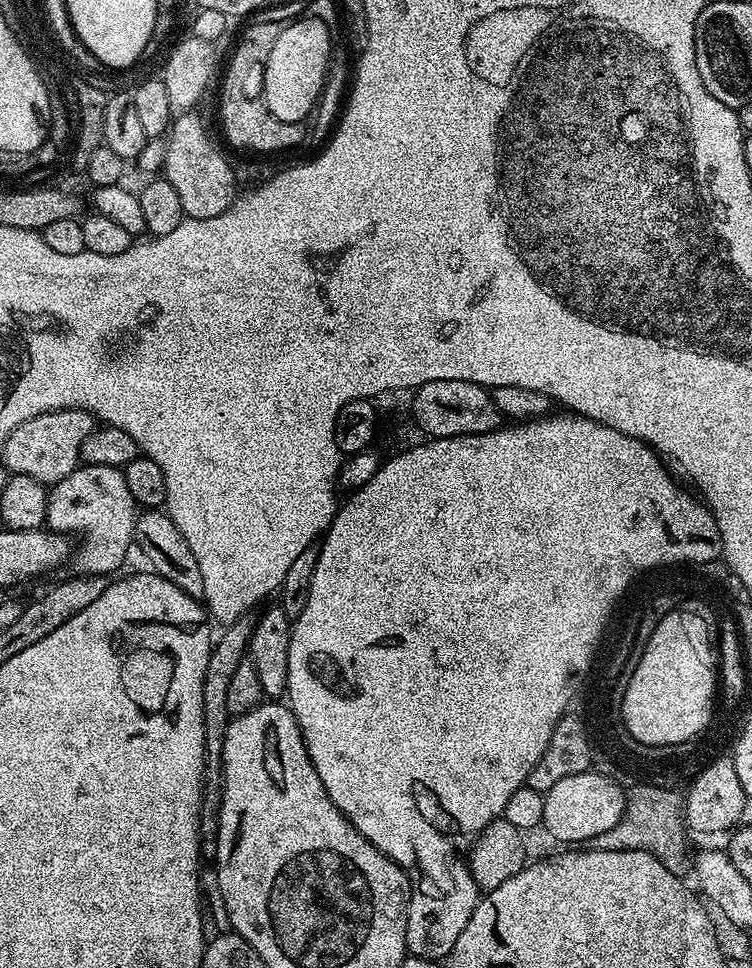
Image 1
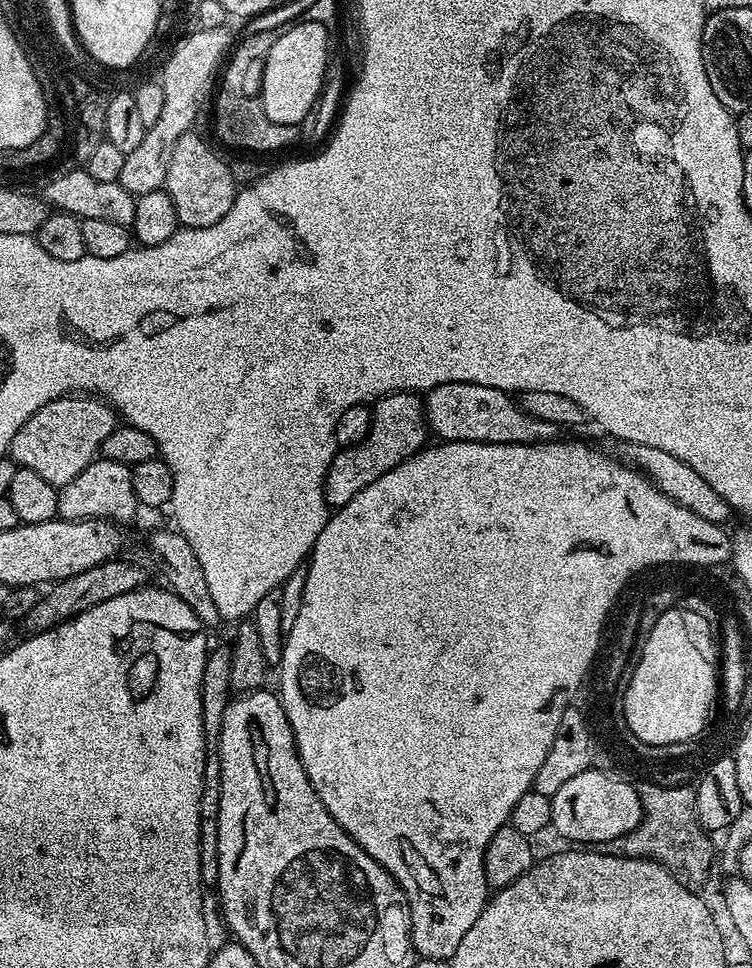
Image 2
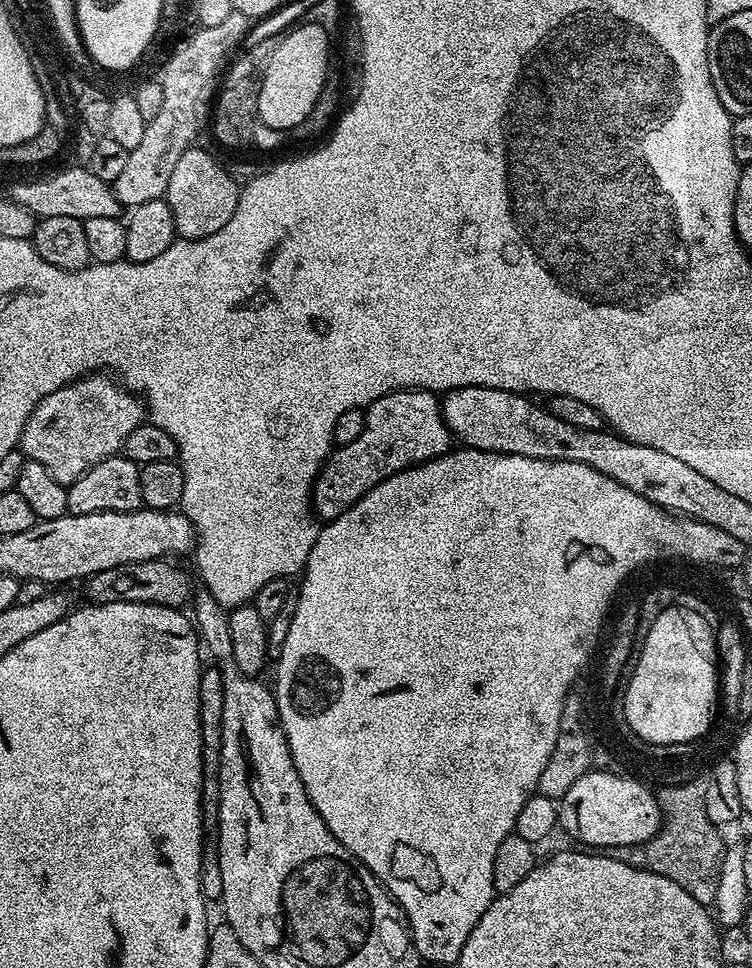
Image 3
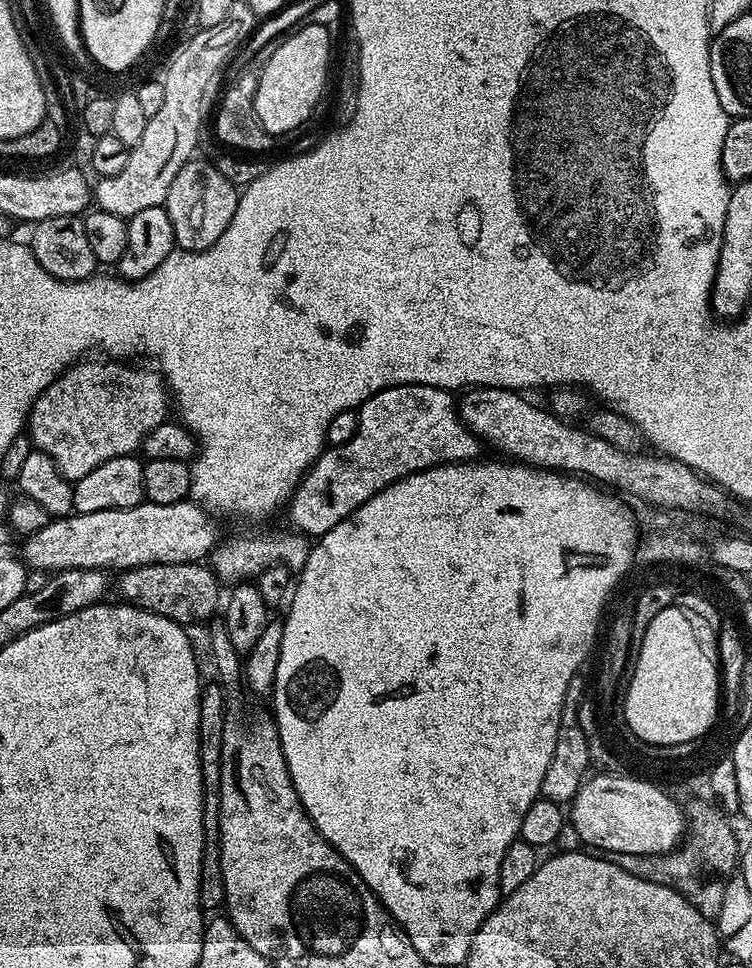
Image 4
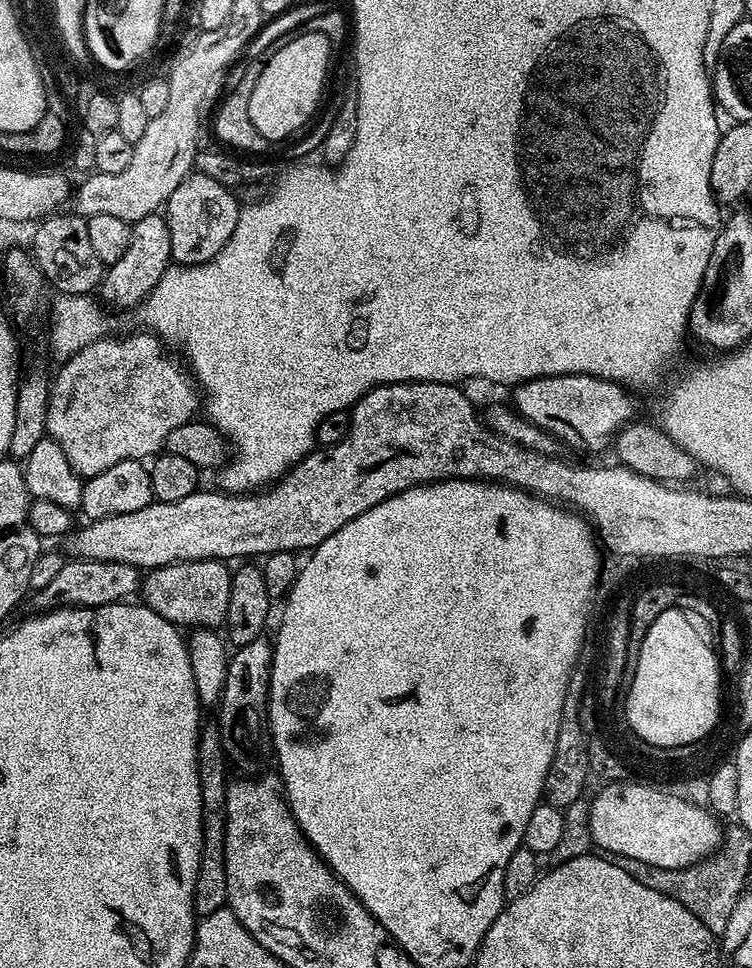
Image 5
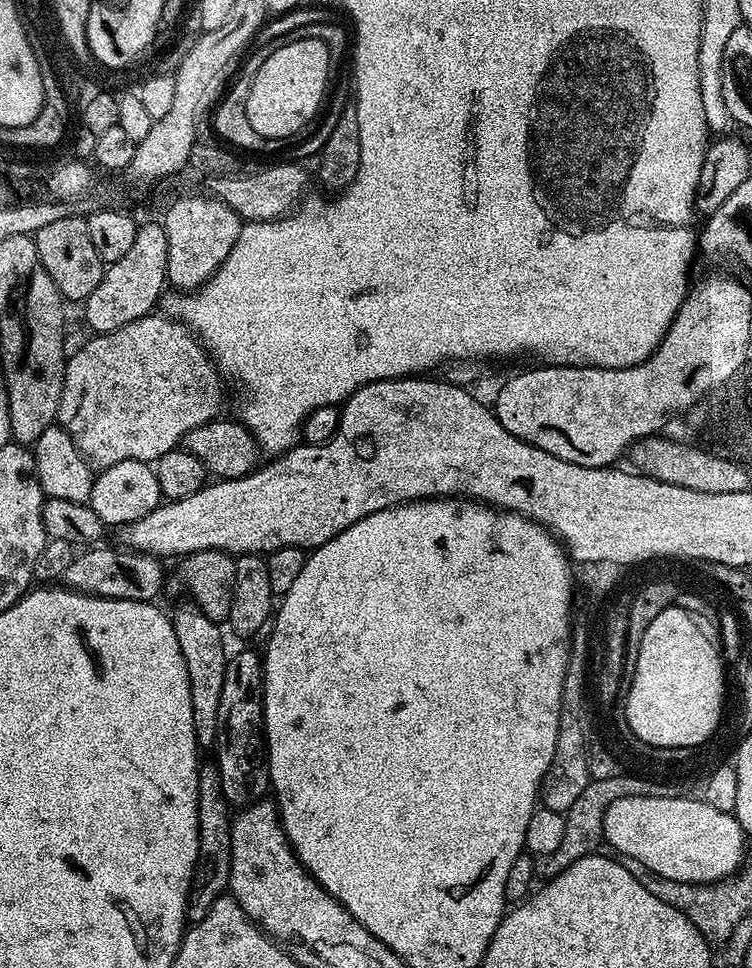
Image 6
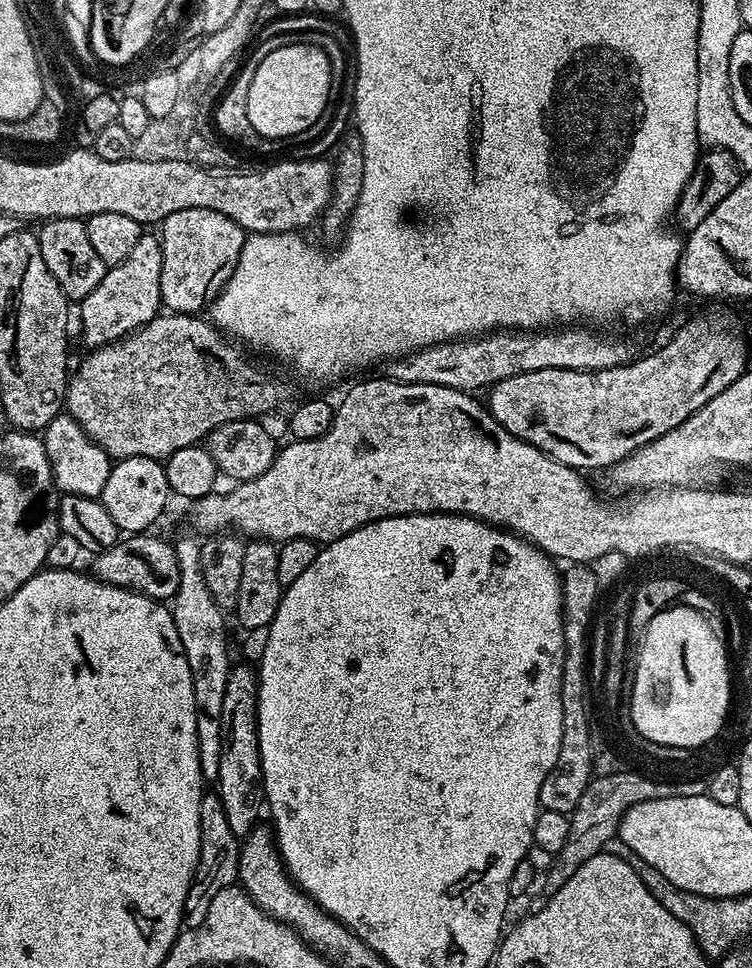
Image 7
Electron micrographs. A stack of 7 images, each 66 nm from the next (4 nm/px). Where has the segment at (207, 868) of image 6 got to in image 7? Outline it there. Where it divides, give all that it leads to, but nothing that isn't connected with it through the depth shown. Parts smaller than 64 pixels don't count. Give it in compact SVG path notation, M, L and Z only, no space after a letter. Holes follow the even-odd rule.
M206 794L201 798L198 818L200 819L198 866L186 894L182 921L184 928L202 926L206 913L210 910L210 902L214 902L214 894L218 894L218 890L233 887L240 875L241 841L234 834L234 830L230 830L230 822L226 822L226 810L222 810L219 796Z

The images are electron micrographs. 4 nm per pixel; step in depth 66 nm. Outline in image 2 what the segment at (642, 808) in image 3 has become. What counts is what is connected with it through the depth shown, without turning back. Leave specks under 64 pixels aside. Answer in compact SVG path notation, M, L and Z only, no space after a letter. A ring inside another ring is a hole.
M594 767L587 768L582 774L576 775L575 778L570 778L570 782L565 782L558 790L558 794L552 797L552 826L558 830L563 837L573 839L581 842L584 846L594 846L598 842L610 842L610 838L622 838L622 834L630 834L633 830L640 825L641 820L644 819L644 807L640 801L640 794L637 785L627 778L621 778L606 772L600 772Z

